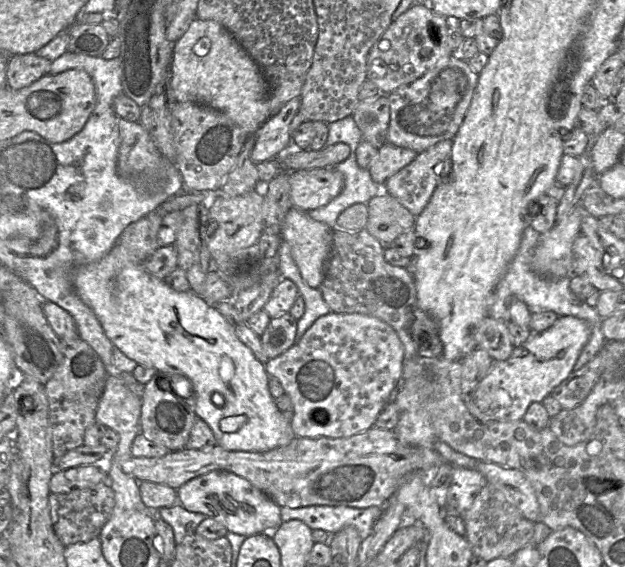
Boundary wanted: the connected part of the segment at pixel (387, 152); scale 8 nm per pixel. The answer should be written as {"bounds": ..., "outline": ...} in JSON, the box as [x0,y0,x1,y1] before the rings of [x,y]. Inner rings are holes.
{"bounds":[369,143,418,185],"outline":[[[385,143],[379,148],[379,153],[369,171],[374,182],[384,185],[388,178],[409,165],[418,153],[409,148],[403,148],[391,143]]]}

